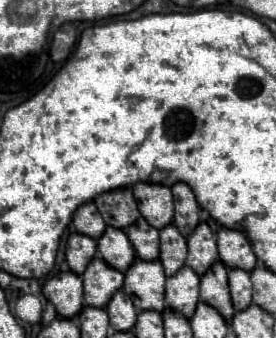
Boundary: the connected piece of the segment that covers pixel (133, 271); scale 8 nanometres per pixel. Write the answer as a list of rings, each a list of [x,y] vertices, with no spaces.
[[[136,259],[126,271],[122,289],[130,295],[138,311],[146,311],[146,309],[164,311],[166,309],[164,283],[166,283],[166,275],[158,259],[156,261]]]

